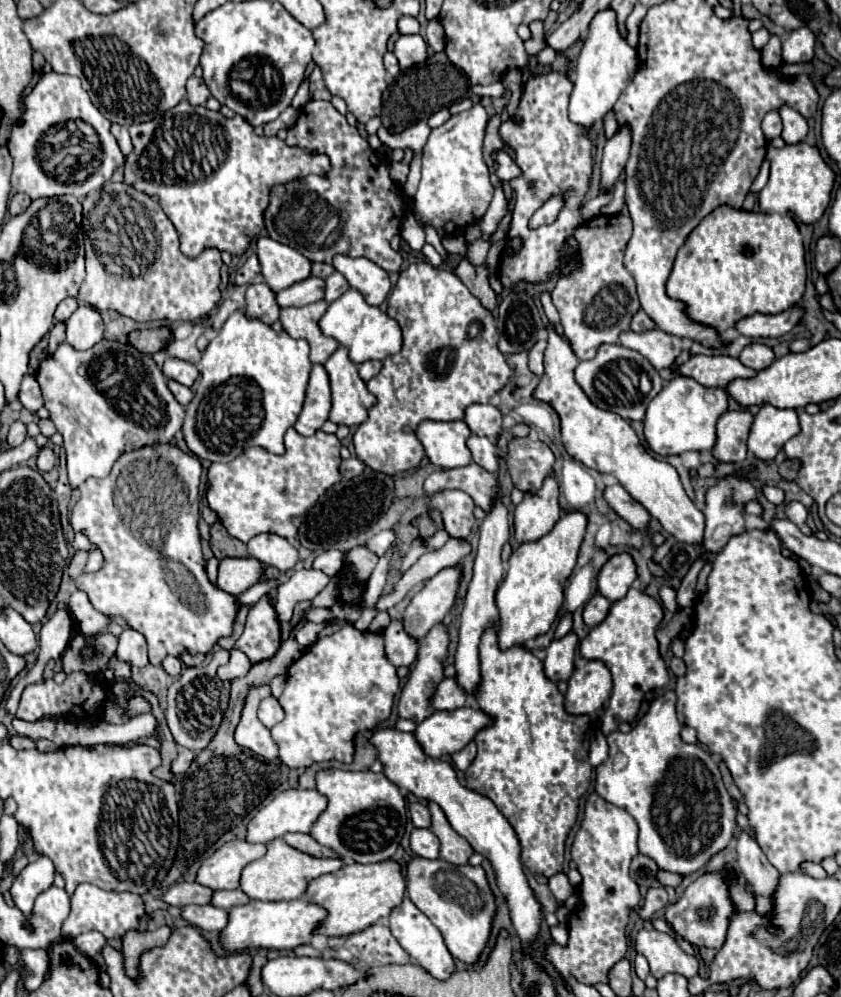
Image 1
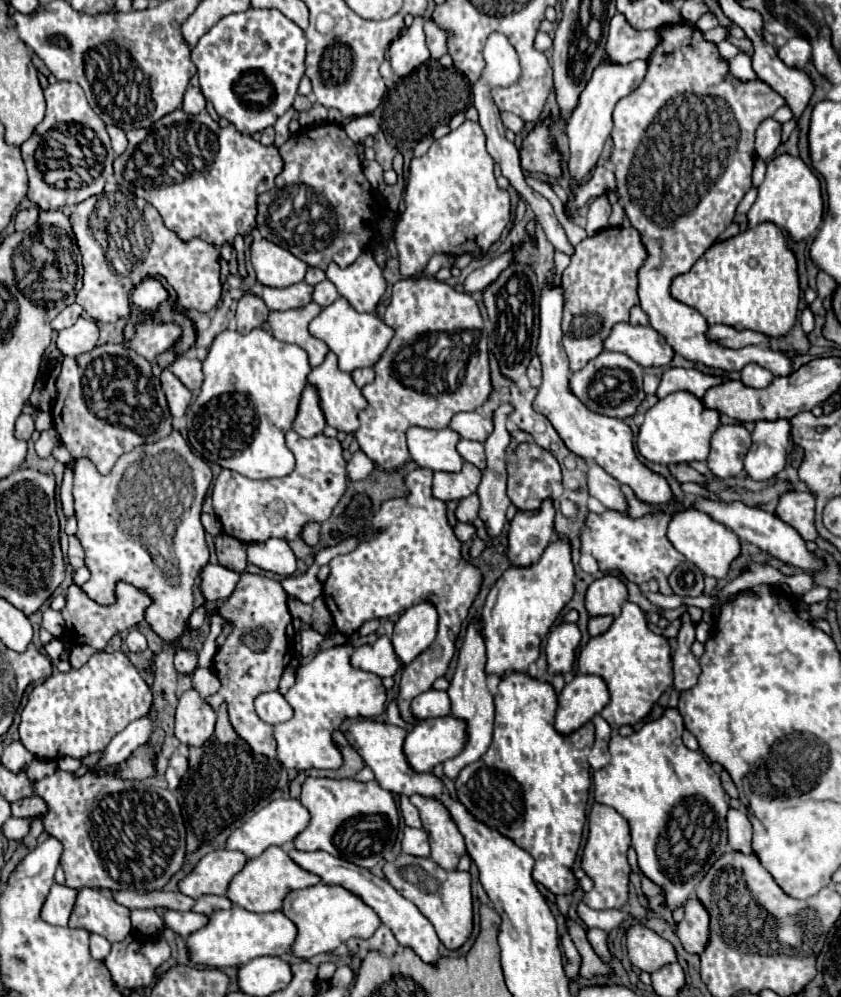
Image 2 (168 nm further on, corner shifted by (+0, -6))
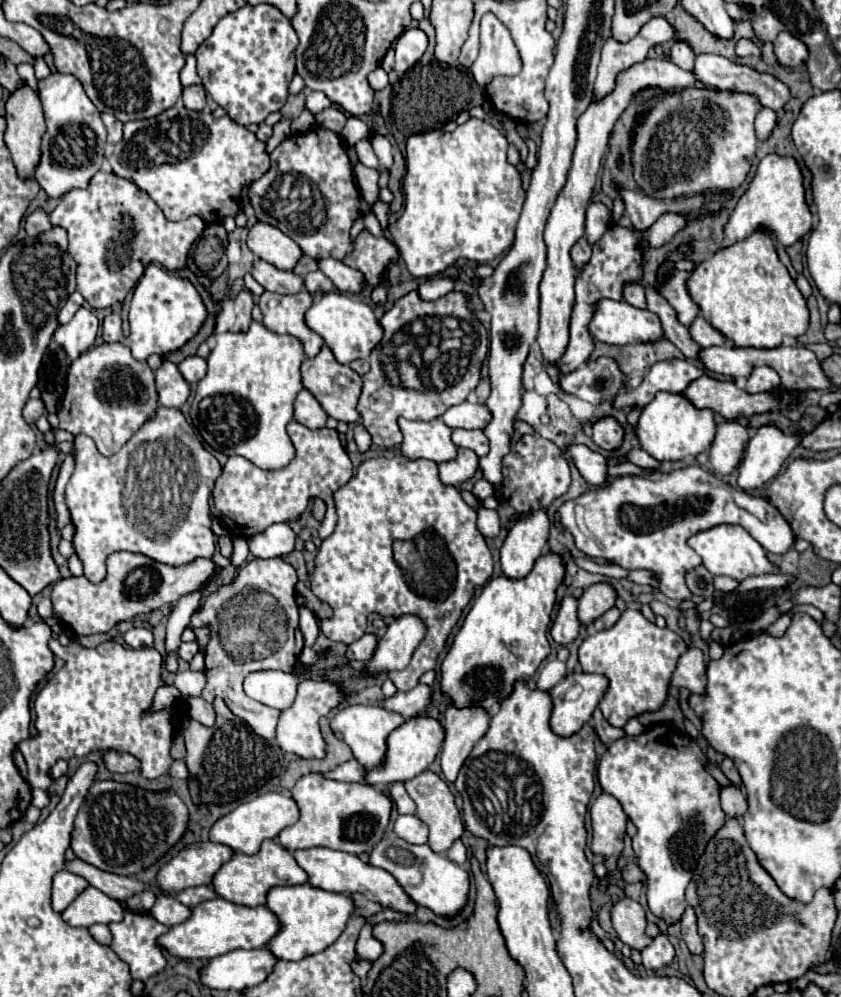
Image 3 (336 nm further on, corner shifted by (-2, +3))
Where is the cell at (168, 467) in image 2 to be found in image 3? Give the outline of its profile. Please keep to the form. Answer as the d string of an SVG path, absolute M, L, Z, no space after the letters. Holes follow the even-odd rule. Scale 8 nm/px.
M158 406L156 416L146 420L114 456L102 456L92 438L78 434L74 460L76 470L66 484L66 506L76 528L72 544L90 582L104 580L106 558L118 550L140 552L170 566L214 554L210 496L222 468L204 450L180 410Z

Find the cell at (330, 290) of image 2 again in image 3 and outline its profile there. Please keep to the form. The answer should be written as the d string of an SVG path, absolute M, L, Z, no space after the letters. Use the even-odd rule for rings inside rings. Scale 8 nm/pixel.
M314 270L314 272L310 272L306 278L304 278L304 288L310 292L310 294L314 294L314 292L330 292L334 286L332 286L332 282L328 280L328 276L326 274L322 274L320 270Z

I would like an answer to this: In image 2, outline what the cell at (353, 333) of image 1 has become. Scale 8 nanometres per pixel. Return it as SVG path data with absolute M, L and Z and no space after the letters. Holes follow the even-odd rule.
M338 297L332 305L322 309L322 313L310 323L310 333L322 339L328 349L338 355L338 367L348 373L360 367L374 367L394 337L394 329L388 327L378 315L358 313L344 297Z

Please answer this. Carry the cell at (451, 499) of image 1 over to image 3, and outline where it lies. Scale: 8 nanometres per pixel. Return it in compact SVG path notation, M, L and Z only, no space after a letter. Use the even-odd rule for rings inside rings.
M480 478L480 480L476 480L472 494L474 494L478 500L484 500L484 498L488 498L488 496L494 496L494 486L492 486L488 480Z

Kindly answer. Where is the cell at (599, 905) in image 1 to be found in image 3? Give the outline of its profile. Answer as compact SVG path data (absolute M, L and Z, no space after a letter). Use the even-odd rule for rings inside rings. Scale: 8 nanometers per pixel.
M600 794L590 808L590 820L592 820L590 850L606 856L606 868L610 872L616 868L616 860L624 848L622 838L626 832L628 818L614 796Z

